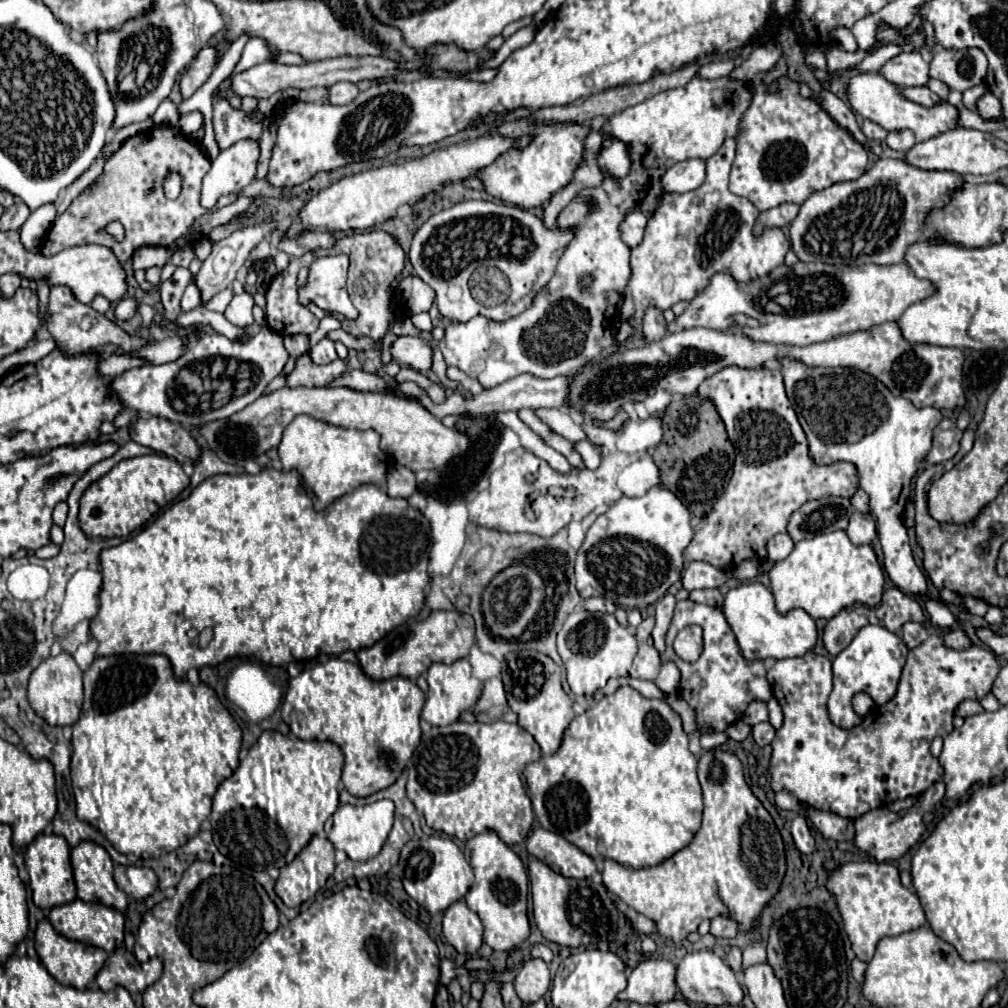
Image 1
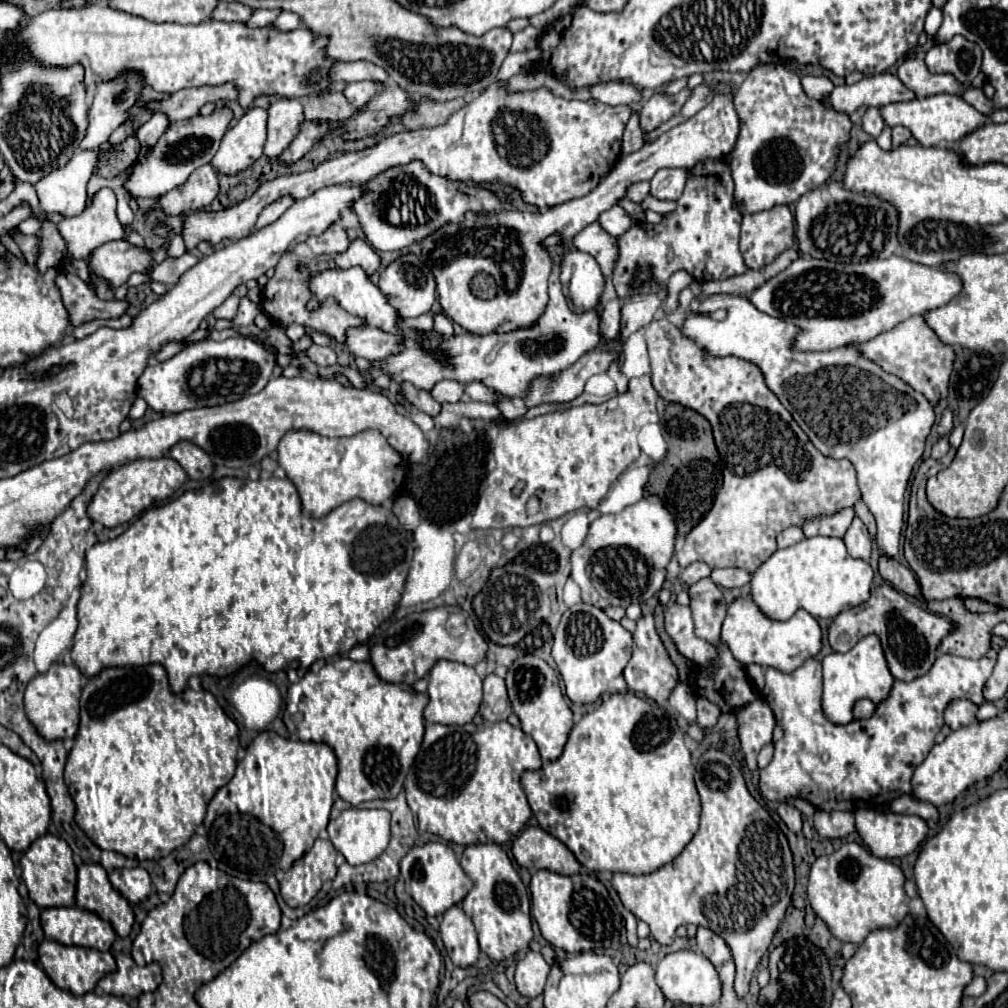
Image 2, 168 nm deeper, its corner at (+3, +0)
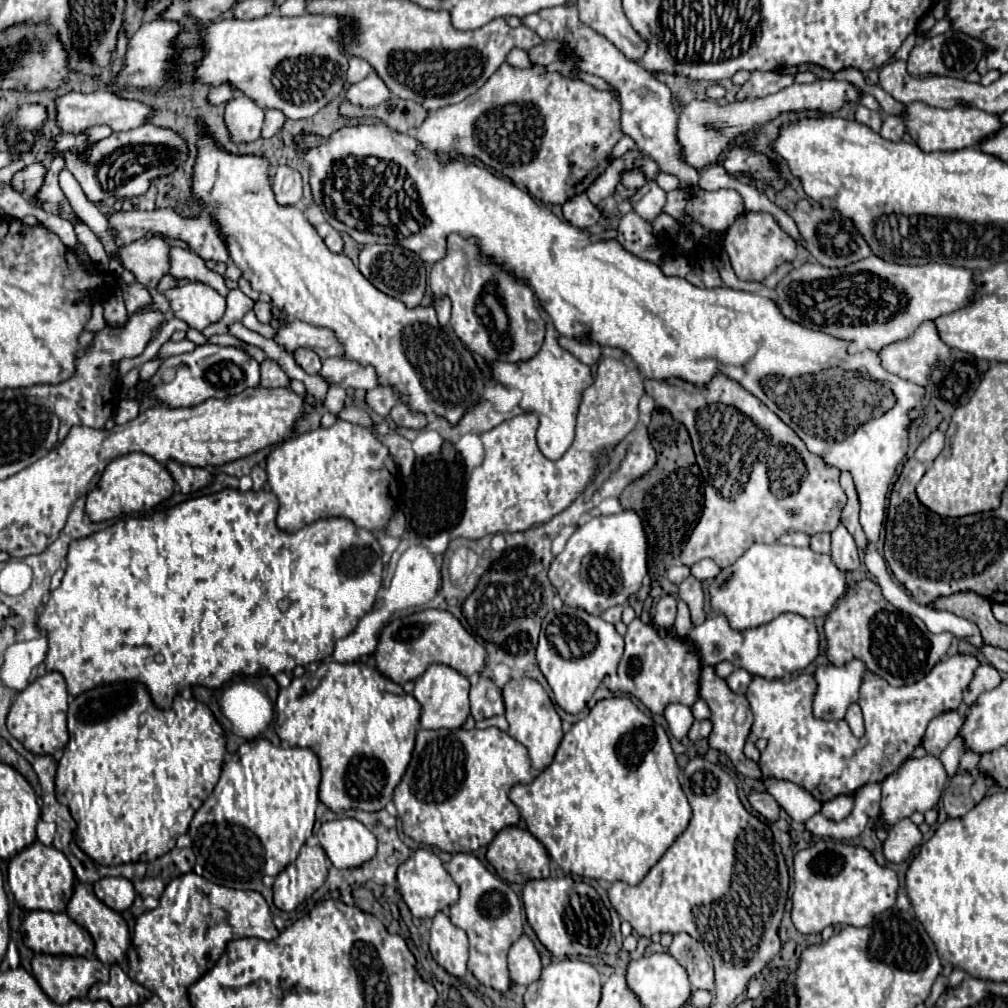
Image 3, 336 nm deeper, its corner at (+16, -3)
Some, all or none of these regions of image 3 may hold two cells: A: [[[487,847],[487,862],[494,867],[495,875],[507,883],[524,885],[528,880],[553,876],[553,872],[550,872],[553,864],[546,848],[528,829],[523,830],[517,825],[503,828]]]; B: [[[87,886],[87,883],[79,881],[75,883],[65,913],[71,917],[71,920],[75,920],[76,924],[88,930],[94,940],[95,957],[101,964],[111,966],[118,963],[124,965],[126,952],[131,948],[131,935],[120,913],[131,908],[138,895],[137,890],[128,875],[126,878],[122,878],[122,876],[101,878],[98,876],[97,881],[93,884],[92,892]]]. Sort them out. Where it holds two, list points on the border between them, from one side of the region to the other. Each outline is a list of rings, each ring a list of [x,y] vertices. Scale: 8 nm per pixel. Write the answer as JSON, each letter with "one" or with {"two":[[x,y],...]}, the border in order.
{"A":"one","B":{"two":[[93,890],[109,907],[119,913]]}}

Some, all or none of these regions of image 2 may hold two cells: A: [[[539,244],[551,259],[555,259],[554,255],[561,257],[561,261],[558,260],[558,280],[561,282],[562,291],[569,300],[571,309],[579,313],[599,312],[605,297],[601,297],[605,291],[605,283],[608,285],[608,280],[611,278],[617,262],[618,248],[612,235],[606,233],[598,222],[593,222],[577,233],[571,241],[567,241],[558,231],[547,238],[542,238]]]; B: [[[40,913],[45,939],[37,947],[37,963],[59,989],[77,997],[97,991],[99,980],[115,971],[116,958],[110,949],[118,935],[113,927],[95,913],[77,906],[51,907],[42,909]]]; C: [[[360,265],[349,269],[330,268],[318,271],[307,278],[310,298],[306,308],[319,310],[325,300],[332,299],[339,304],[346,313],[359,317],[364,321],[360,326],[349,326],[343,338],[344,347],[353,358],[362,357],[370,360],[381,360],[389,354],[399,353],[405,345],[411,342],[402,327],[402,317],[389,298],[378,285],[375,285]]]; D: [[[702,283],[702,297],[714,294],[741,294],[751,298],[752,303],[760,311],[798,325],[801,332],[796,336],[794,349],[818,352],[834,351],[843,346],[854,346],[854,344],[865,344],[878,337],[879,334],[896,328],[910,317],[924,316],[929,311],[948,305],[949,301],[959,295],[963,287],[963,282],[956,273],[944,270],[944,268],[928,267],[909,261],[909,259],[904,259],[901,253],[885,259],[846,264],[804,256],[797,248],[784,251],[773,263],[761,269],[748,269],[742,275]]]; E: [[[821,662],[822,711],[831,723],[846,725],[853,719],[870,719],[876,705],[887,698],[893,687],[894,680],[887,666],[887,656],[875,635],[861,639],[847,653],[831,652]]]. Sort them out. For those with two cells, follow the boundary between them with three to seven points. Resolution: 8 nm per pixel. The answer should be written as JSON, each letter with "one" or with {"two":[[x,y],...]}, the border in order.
{"A":{"two":[[571,241],[573,245],[588,252],[595,259],[603,275],[608,279]]},"B":{"two":[[45,939],[56,940],[65,945],[75,944],[109,952]]},"C":{"two":[[364,325],[379,328],[391,335],[395,335],[405,344]]},"D":{"two":[[800,255],[783,270],[769,278],[752,297]]},"E":{"two":[[875,705],[868,698],[861,698],[852,708],[854,718]]}}

